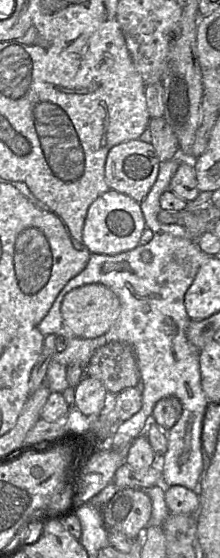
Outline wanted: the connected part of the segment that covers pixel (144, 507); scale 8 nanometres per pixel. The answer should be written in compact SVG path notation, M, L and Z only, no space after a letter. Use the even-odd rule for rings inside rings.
M123 488L103 506L101 516L108 531L119 531L130 539L146 527L152 513L151 498L141 489Z

